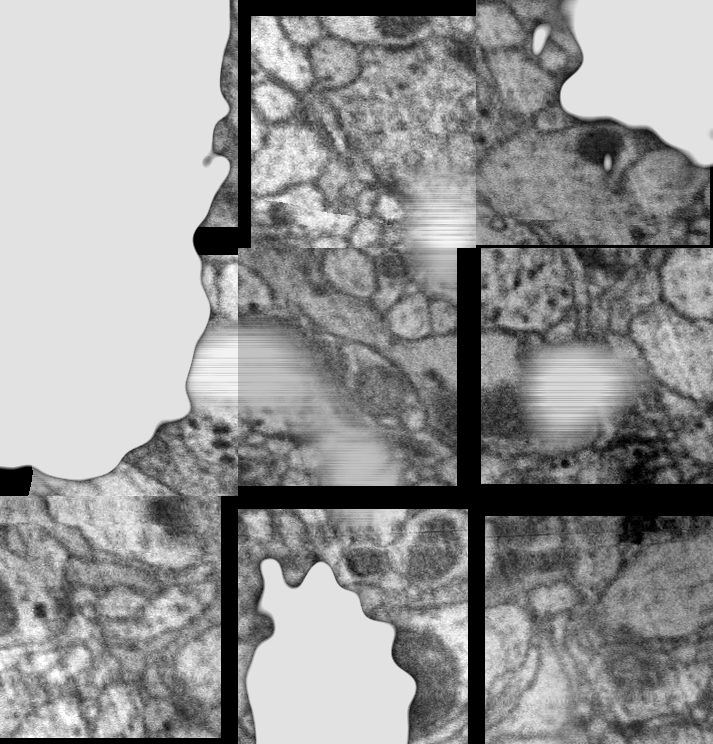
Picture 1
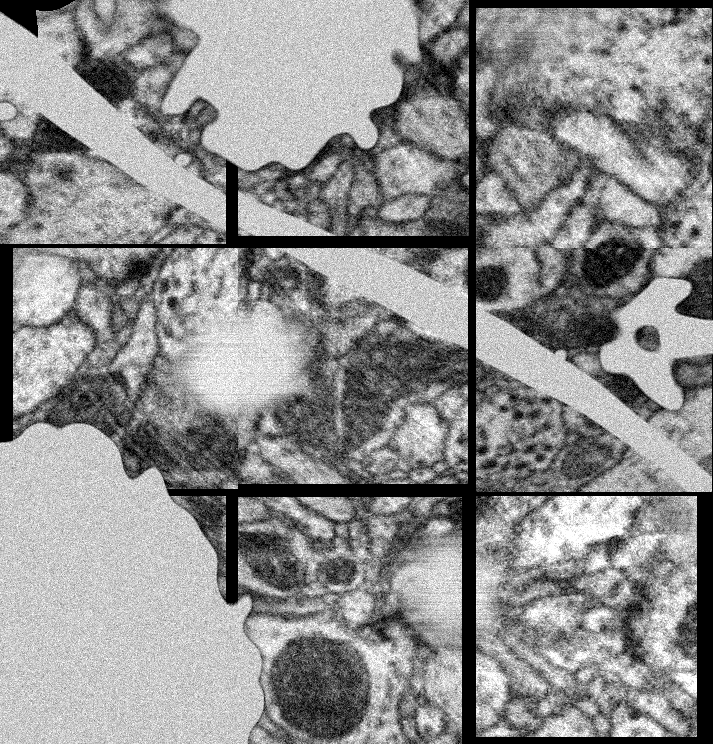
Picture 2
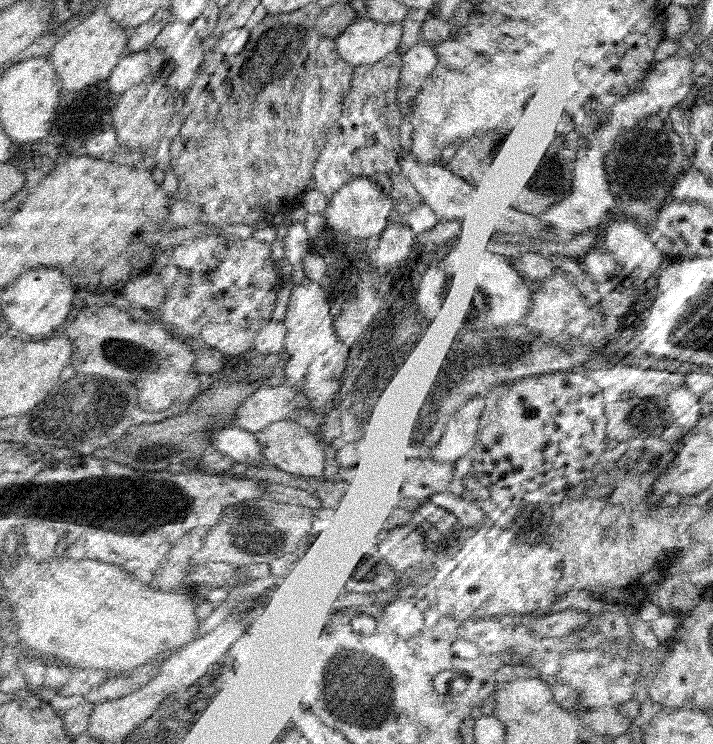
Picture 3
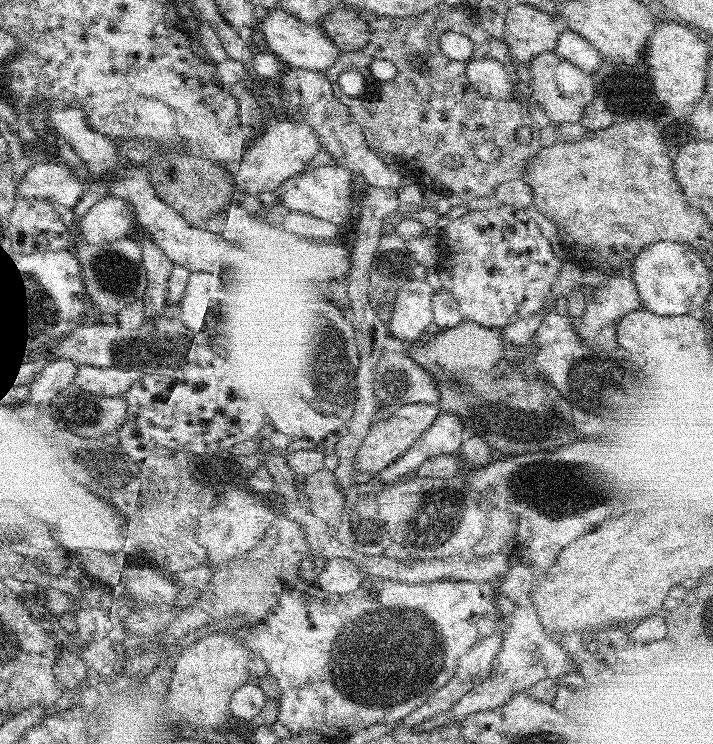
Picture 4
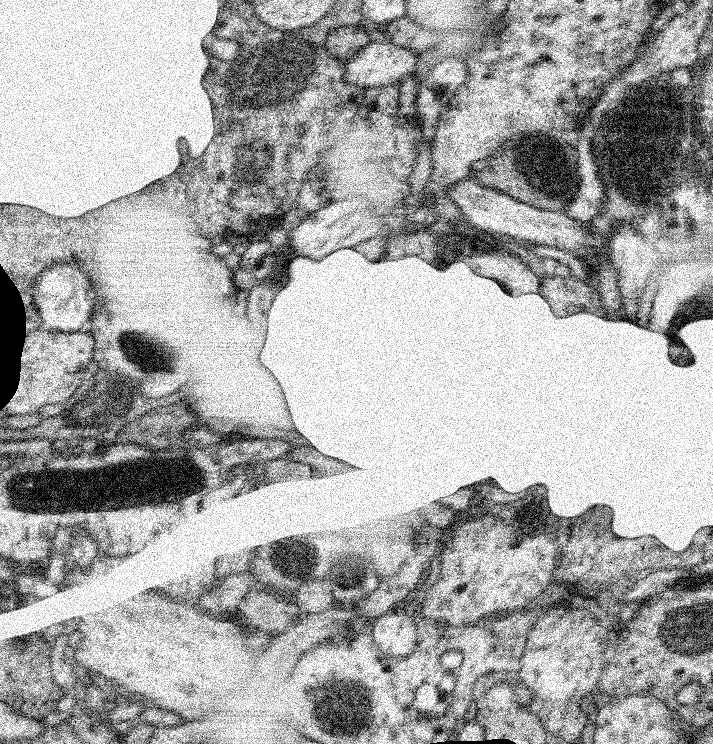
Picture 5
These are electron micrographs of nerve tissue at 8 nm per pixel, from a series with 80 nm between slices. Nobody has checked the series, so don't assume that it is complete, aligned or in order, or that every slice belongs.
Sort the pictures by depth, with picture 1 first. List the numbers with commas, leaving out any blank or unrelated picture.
1, 2, 4, 3, 5

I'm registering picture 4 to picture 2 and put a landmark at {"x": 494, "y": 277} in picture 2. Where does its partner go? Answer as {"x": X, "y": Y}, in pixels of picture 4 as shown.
{"x": 226, "y": 269}

